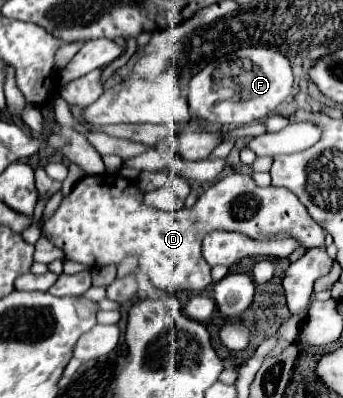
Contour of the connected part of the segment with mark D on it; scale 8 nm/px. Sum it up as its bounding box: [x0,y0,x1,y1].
[39,173,327,293]

